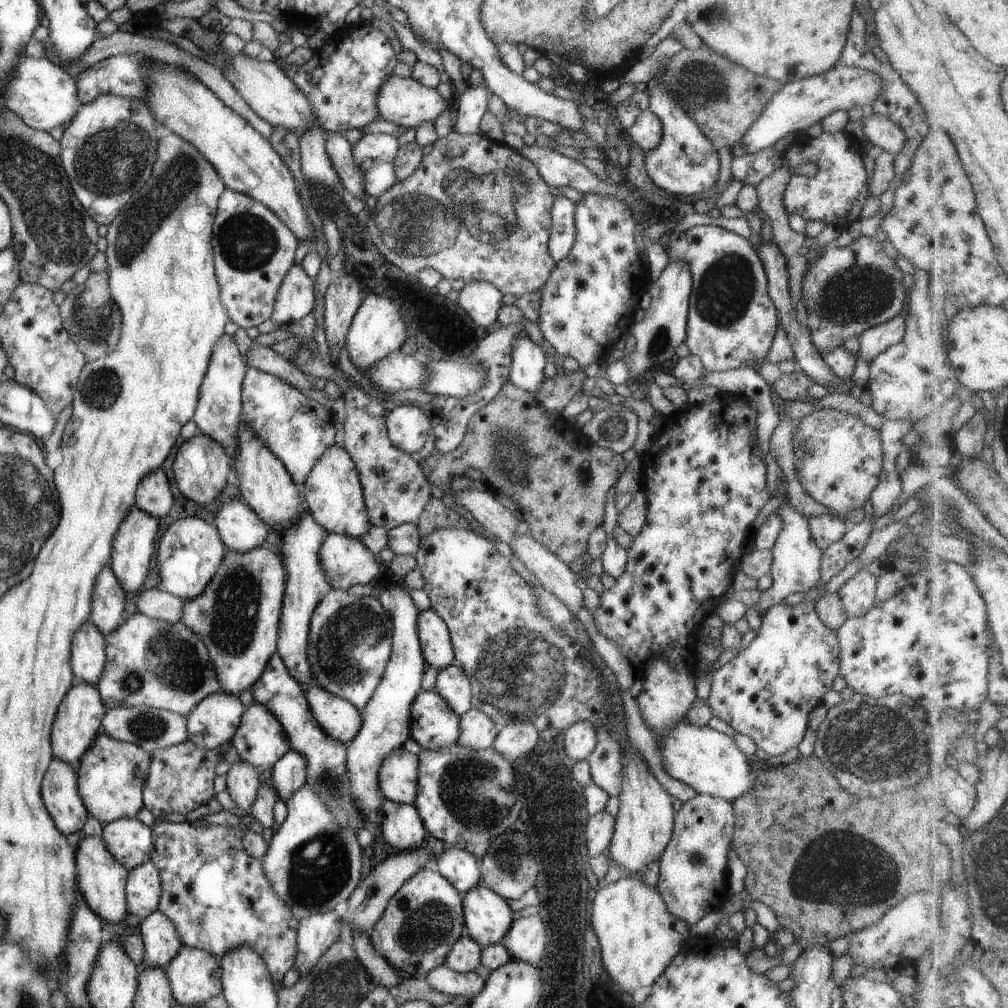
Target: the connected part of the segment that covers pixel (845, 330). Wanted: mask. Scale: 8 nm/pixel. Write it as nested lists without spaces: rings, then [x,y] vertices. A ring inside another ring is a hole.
[[[860,236],[852,244],[839,248],[835,242],[820,247],[818,256],[806,264],[806,275],[802,280],[802,300],[808,316],[810,340],[818,352],[843,346],[846,340],[859,337],[862,332],[877,324],[886,322],[895,316],[905,313],[908,293],[908,268],[900,261],[890,258],[882,243],[872,237]]]

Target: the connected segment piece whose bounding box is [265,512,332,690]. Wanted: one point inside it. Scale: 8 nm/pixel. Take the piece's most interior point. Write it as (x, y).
(306, 584)

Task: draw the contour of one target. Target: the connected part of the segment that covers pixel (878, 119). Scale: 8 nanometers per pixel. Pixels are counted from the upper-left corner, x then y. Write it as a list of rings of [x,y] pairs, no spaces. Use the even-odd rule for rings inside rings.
[[[870,114],[861,118],[864,126],[864,138],[870,145],[880,146],[890,154],[898,154],[907,148],[908,141],[904,131],[894,122],[890,122],[884,114]]]

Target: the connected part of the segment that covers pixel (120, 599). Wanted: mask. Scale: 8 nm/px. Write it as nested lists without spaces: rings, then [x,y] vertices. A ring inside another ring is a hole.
[[[106,566],[96,578],[94,586],[94,600],[89,620],[96,624],[96,628],[106,637],[110,632],[116,632],[124,622],[122,614],[126,608],[127,593],[116,578],[112,568]]]

